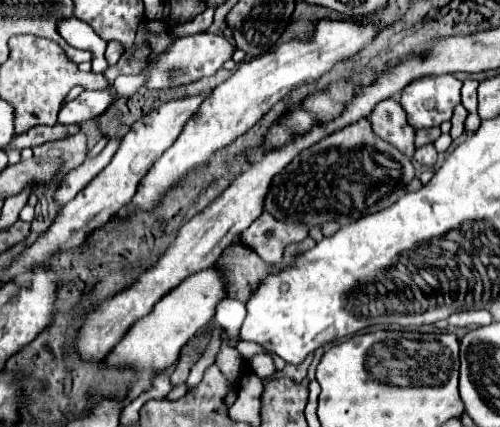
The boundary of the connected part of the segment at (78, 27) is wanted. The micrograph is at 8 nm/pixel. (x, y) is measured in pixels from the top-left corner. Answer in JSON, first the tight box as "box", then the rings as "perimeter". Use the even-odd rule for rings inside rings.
{"box":[56,18,108,72],"perimeter":[[[62,18],[56,22],[56,28],[60,32],[60,36],[74,48],[84,48],[92,52],[92,72],[104,72],[108,68],[106,60],[104,60],[104,50],[106,50],[106,42],[102,42],[98,38],[98,34],[94,34],[90,30],[90,26],[86,26],[86,22],[80,22],[78,18]]]}

